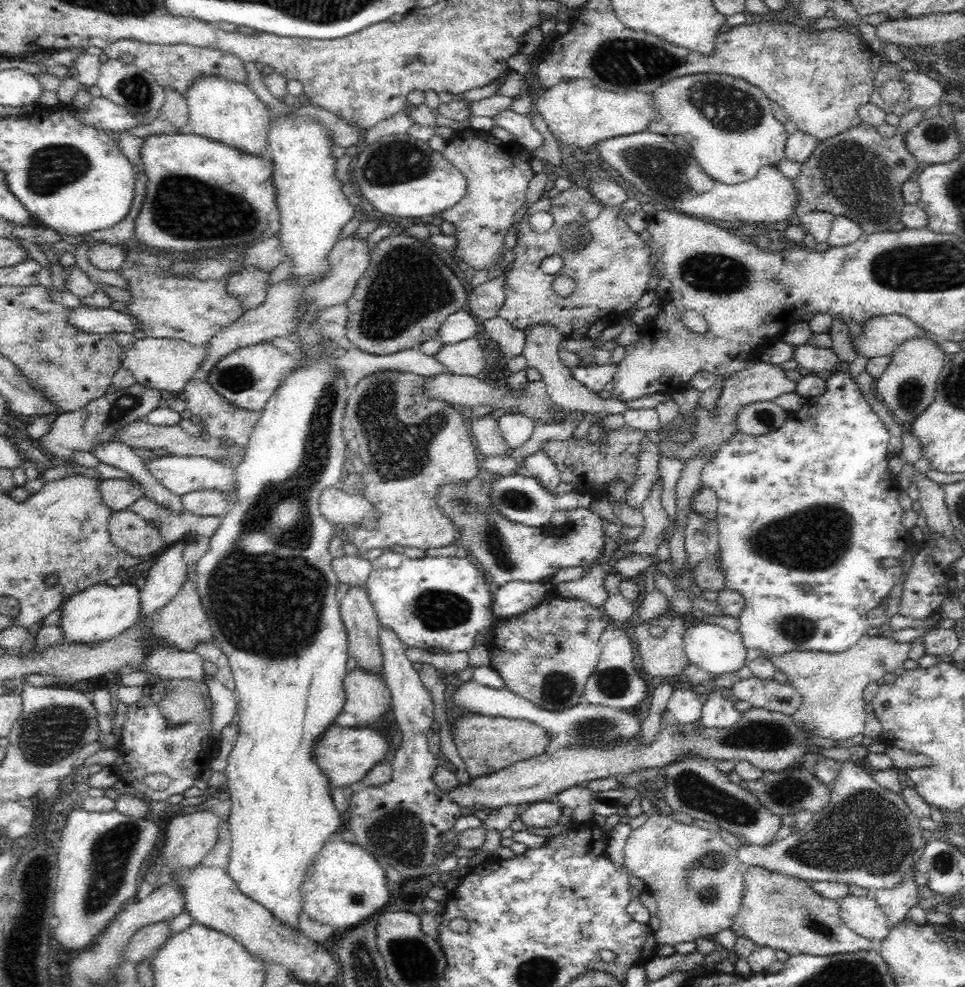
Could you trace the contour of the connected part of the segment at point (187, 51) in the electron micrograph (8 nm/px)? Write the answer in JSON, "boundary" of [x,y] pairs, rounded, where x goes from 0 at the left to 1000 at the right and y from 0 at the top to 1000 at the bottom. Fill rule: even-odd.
{"boundary":[[[128,40],[121,41],[108,48],[107,54],[113,60],[122,60],[124,56],[137,57],[137,63],[141,67],[158,73],[164,86],[169,89],[179,89],[187,95],[192,95],[193,89],[197,88],[202,80],[210,76],[226,77],[257,85],[257,77],[253,70],[254,63],[251,63],[251,61],[238,53],[226,50],[207,49],[193,44],[178,46],[151,45],[145,41]]]}

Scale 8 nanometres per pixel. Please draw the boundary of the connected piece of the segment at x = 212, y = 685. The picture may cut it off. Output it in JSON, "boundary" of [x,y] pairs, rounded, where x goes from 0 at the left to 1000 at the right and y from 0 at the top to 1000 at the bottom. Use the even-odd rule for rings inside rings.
{"boundary":[[[224,684],[209,685],[219,705],[219,740],[221,745],[227,745],[232,736],[240,732],[240,725],[245,723],[247,715],[242,702],[236,699],[224,686]]]}

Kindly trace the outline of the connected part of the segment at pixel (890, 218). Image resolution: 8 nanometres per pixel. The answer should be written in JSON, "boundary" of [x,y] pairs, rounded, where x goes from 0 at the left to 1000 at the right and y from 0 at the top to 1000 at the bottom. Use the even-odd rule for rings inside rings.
{"boundary":[[[953,110],[937,114],[930,135],[921,141],[915,141],[909,129],[892,124],[849,143],[822,181],[828,195],[829,213],[842,211],[844,215],[878,219],[888,225],[897,237],[920,234],[935,219],[937,204],[933,186],[943,181],[943,176],[951,170],[949,161],[937,147],[935,136],[955,123],[955,116]]]}

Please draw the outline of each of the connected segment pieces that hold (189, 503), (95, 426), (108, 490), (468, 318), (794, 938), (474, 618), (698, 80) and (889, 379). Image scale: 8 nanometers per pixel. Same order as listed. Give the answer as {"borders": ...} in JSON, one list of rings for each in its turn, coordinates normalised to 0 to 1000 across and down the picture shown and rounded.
{"borders":[[[[222,495],[202,496],[188,503],[190,514],[203,523],[232,523],[239,504]]],[[[143,388],[135,393],[116,394],[84,414],[62,419],[48,441],[39,444],[39,447],[58,464],[75,468],[79,458],[96,459],[96,454],[104,449],[121,446],[124,436],[128,436],[131,432],[143,426],[147,427],[160,413],[164,412],[167,404],[166,396]]],[[[106,485],[102,487],[102,497],[106,510],[115,517],[134,514],[147,501],[146,491],[137,491],[128,485]]],[[[475,314],[475,316],[466,318],[454,330],[451,343],[455,344],[458,350],[468,350],[490,342],[490,340],[493,340],[493,336],[495,334],[492,320],[487,316]]],[[[777,878],[771,887],[771,910],[758,940],[764,948],[774,948],[783,958],[811,963],[820,969],[904,964],[906,952],[891,948],[872,931],[868,914],[849,908],[834,892],[816,889],[790,878]]],[[[398,557],[387,568],[387,573],[377,592],[388,615],[393,634],[404,637],[420,656],[434,657],[446,663],[468,663],[486,660],[491,653],[493,642],[513,630],[508,619],[510,603],[501,581],[484,565],[454,563],[454,565],[423,565],[418,558]]],[[[738,74],[705,77],[674,94],[674,100],[680,118],[669,126],[667,133],[688,138],[707,136],[715,160],[744,184],[754,187],[773,184],[781,180],[791,168],[804,167],[813,159],[813,144],[818,137],[812,127],[804,122],[797,99],[771,81]]],[[[948,340],[939,344],[925,356],[920,373],[909,385],[908,400],[937,436],[962,413],[963,409],[966,409],[975,375],[982,364],[983,362],[975,355],[974,349],[960,340]]]]}

